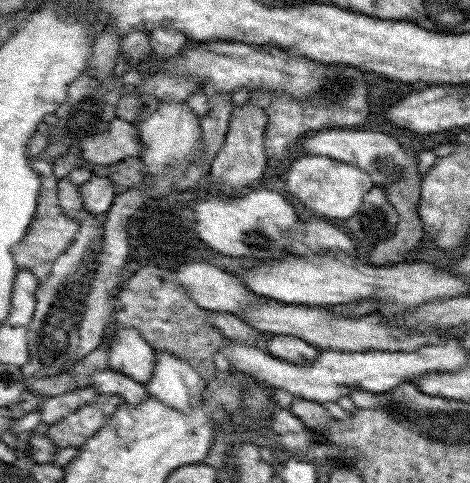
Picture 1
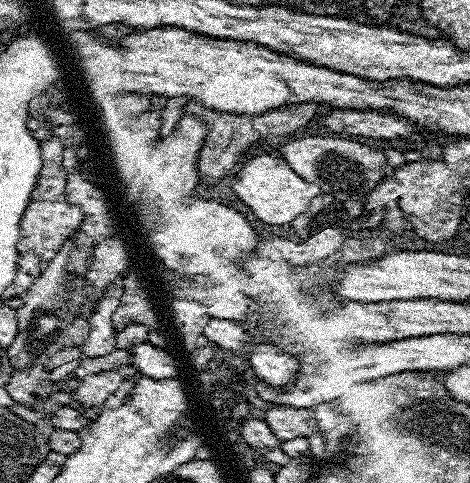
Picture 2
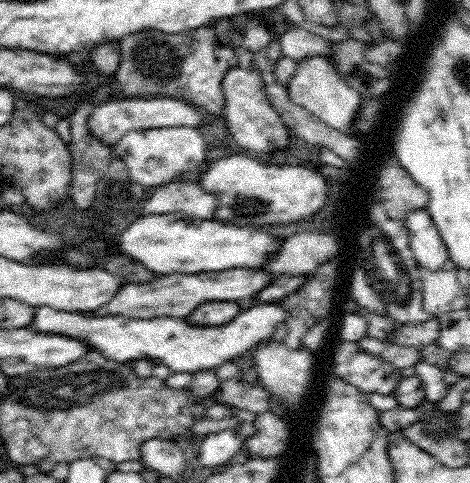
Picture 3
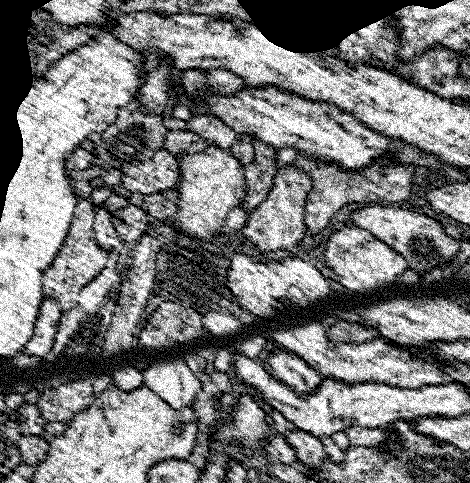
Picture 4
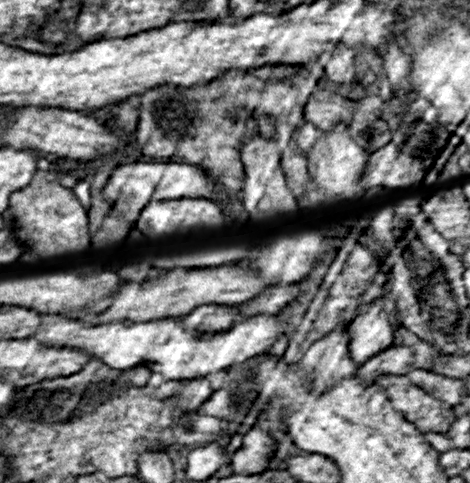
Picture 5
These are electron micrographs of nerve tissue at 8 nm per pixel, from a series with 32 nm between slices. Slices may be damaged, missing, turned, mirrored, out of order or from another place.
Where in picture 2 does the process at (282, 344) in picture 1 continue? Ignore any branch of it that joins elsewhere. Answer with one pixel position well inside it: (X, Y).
(279, 370)

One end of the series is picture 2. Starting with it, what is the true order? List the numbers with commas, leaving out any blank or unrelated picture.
2, 4, 1, 5, 3

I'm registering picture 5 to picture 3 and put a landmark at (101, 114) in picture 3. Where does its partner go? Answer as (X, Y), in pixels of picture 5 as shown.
(122, 178)

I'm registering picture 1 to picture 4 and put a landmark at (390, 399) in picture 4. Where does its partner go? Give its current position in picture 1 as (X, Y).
(394, 365)

